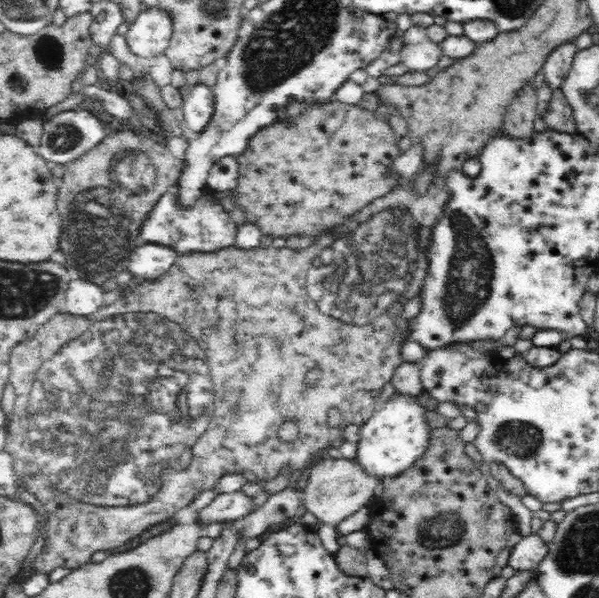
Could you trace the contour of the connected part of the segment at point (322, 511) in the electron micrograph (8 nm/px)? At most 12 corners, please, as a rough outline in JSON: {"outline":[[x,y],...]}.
{"outline":[[356,458],[311,465],[301,504],[336,526],[375,501],[382,477]]}

